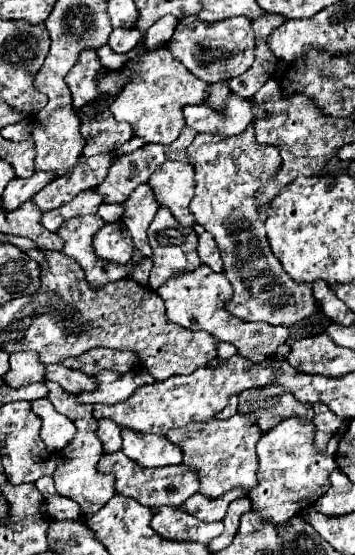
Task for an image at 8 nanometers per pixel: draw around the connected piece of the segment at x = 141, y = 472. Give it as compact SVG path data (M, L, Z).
M122 451L116 453L104 453L102 459L98 461L98 471L102 473L112 473L116 477L114 489L118 495L132 497L144 507L156 509L162 505L182 505L188 497L198 493L198 477L192 469L184 465L172 465L172 467L162 467L162 469L146 469L140 467L138 463L130 461Z

